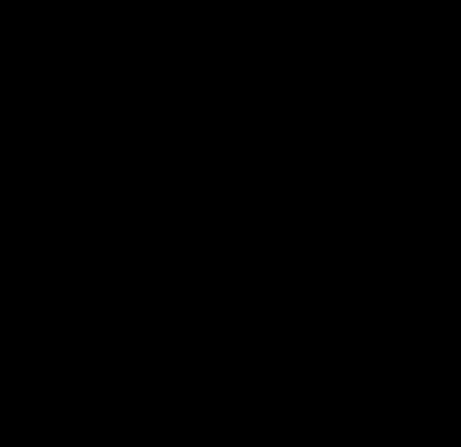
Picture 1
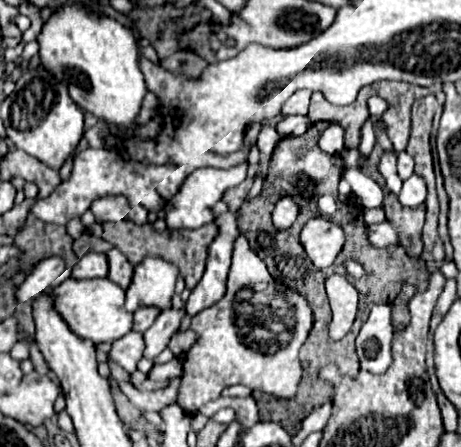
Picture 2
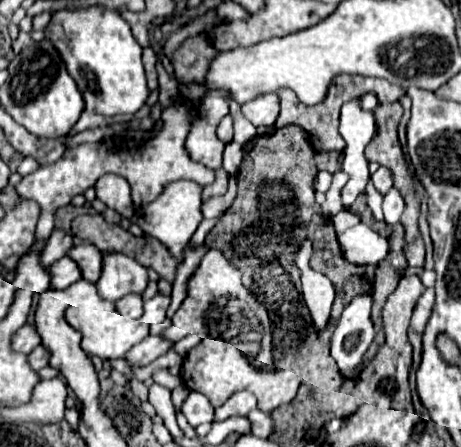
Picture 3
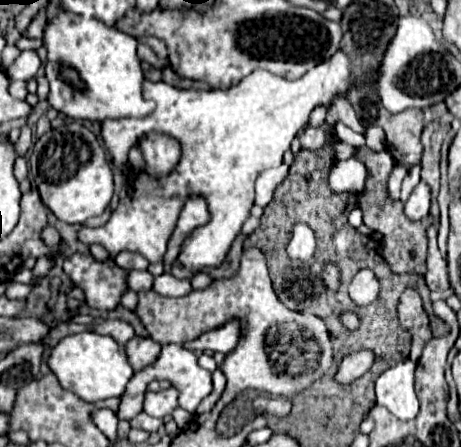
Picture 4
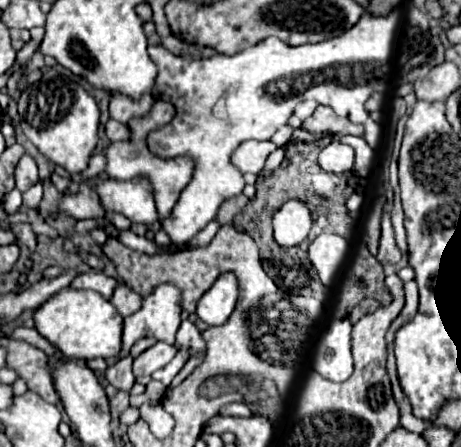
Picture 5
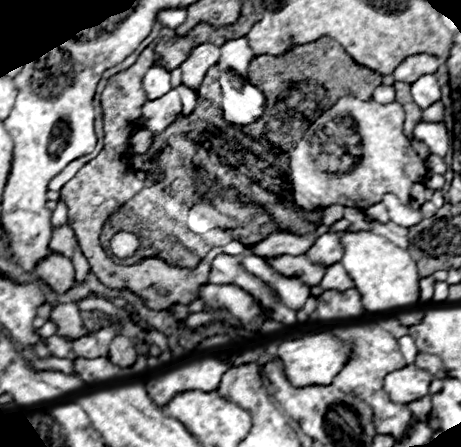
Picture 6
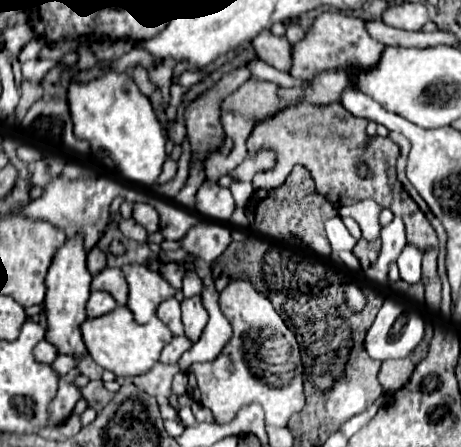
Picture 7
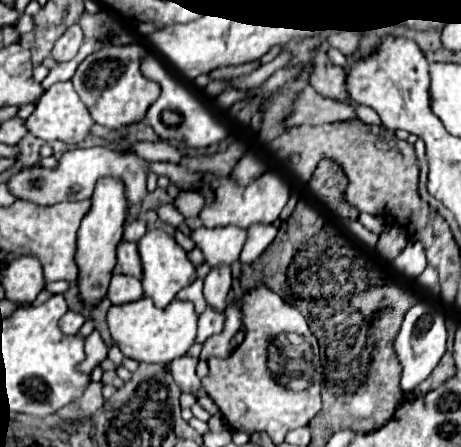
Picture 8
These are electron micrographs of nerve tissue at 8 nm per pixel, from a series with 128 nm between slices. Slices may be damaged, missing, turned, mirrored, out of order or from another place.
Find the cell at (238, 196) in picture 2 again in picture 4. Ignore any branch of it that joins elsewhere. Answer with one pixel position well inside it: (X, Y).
(230, 267)

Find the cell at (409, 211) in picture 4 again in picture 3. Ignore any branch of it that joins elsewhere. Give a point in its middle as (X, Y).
(393, 206)

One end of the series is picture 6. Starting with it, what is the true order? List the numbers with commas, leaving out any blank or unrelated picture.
6, 8, 7, 3, 2, 5, 4

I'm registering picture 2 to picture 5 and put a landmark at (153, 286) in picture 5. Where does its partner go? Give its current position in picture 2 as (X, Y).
(147, 270)

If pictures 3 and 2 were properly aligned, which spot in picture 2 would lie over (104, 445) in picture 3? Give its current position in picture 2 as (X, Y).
(101, 431)

